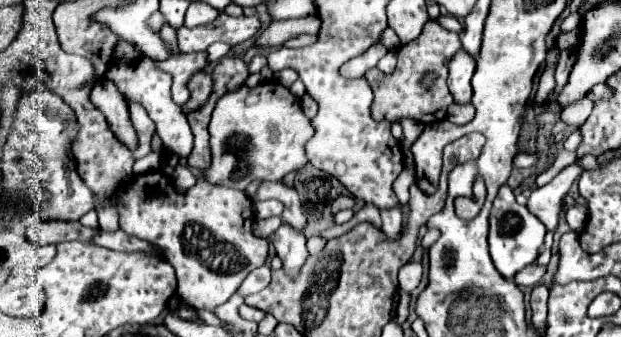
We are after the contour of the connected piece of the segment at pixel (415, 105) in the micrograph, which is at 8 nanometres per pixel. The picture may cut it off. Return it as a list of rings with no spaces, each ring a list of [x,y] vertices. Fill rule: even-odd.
[[[428,21],[428,25],[424,25],[420,37],[402,45],[396,51],[398,65],[396,65],[396,71],[392,75],[384,75],[378,69],[370,69],[366,73],[366,79],[368,79],[368,83],[374,91],[372,117],[376,121],[388,119],[392,123],[396,121],[396,117],[410,117],[410,119],[416,119],[420,123],[442,121],[446,117],[448,105],[452,103],[452,95],[450,95],[448,85],[446,85],[448,63],[454,57],[454,53],[460,51],[460,49],[462,49],[462,45],[460,45],[458,33],[452,33],[444,27],[440,27],[438,21]],[[428,71],[434,71],[438,75],[432,89],[424,89],[420,85],[424,73],[428,73]]]

